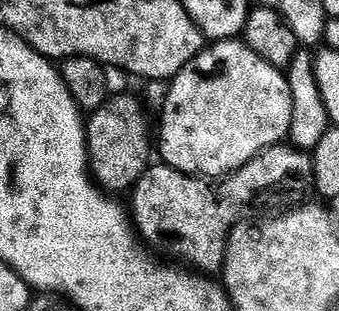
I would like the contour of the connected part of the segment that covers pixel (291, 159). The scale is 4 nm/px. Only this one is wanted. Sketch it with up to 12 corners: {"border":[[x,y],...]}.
{"border":[[281,142],[218,181],[155,163],[132,188],[145,237],[180,240],[197,271],[225,262],[254,196],[314,183],[313,157]]}

